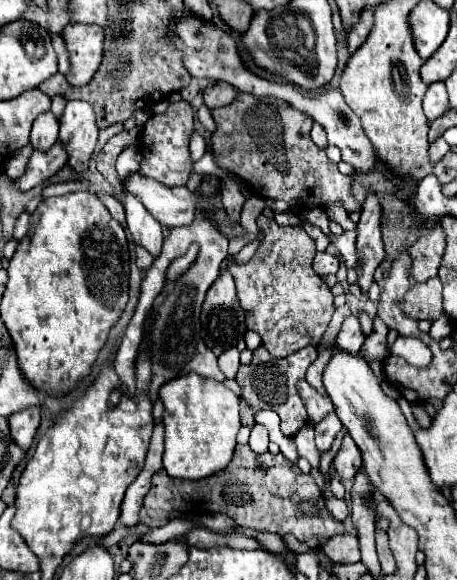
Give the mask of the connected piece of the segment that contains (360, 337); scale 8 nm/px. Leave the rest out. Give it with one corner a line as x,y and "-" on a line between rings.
350,315
350,317
344,319
344,325
342,325
342,329
340,329
338,337
336,337
336,347
344,349
344,351
348,351
352,355
356,355
358,349
362,347
362,343
364,343
364,339
366,337
364,337
364,331
360,327
358,317

